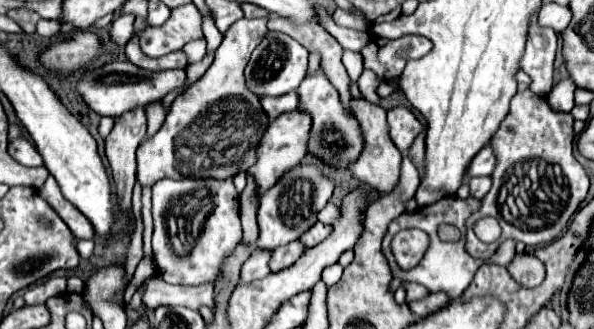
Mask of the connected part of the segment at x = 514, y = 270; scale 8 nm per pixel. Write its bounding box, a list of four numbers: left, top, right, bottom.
[507,253,545,287]

